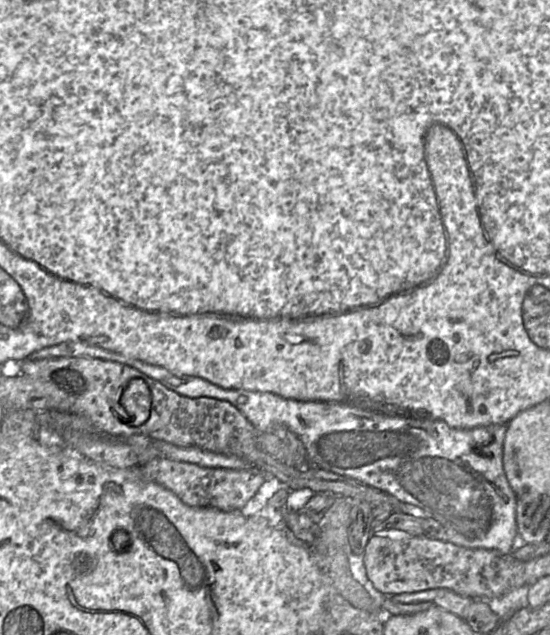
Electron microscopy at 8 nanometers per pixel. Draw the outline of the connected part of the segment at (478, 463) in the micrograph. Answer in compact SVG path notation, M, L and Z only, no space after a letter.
M62 342L45 347L31 353L26 360L70 357L118 362L137 369L182 396L225 400L237 408L258 432L272 432L279 427L285 427L293 432L304 446L307 459L313 467L380 489L396 497L405 505L414 505L432 513L433 518L444 527L447 542L466 548L495 550L502 554L513 552L513 541L518 534L517 499L503 469L506 424L460 429L450 427L442 420L383 414L352 404L299 401L268 392L225 389L200 377L176 374L161 366L148 364L97 346L76 342Z

